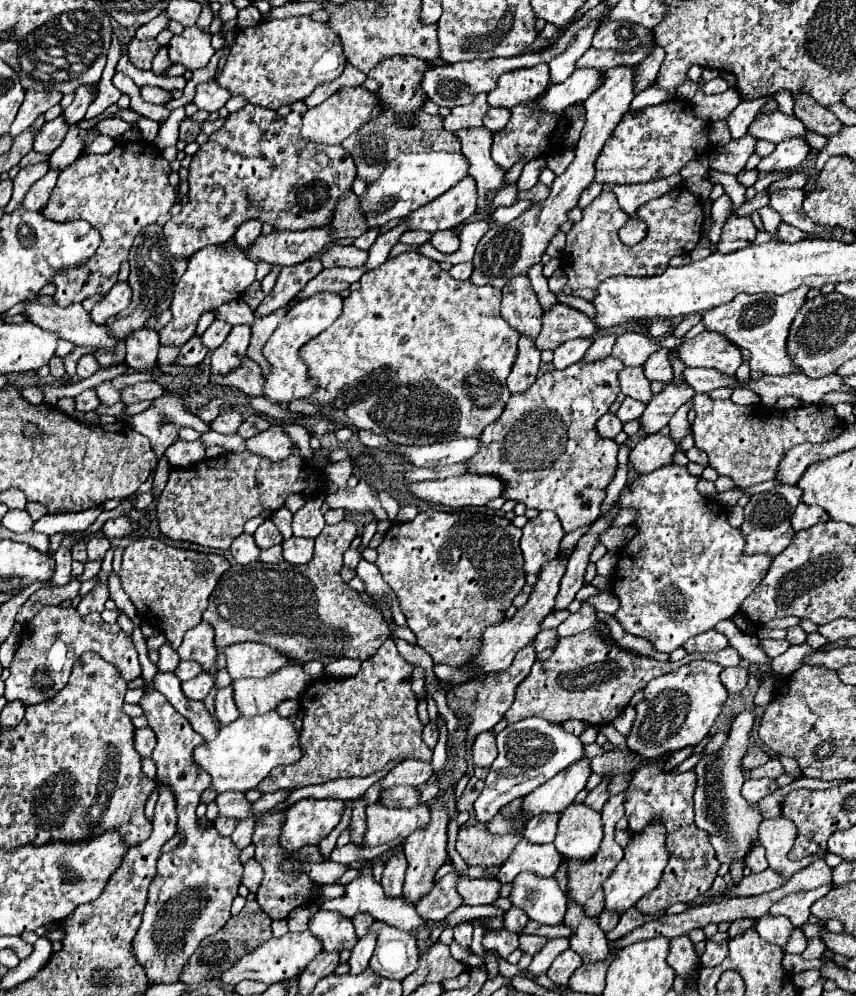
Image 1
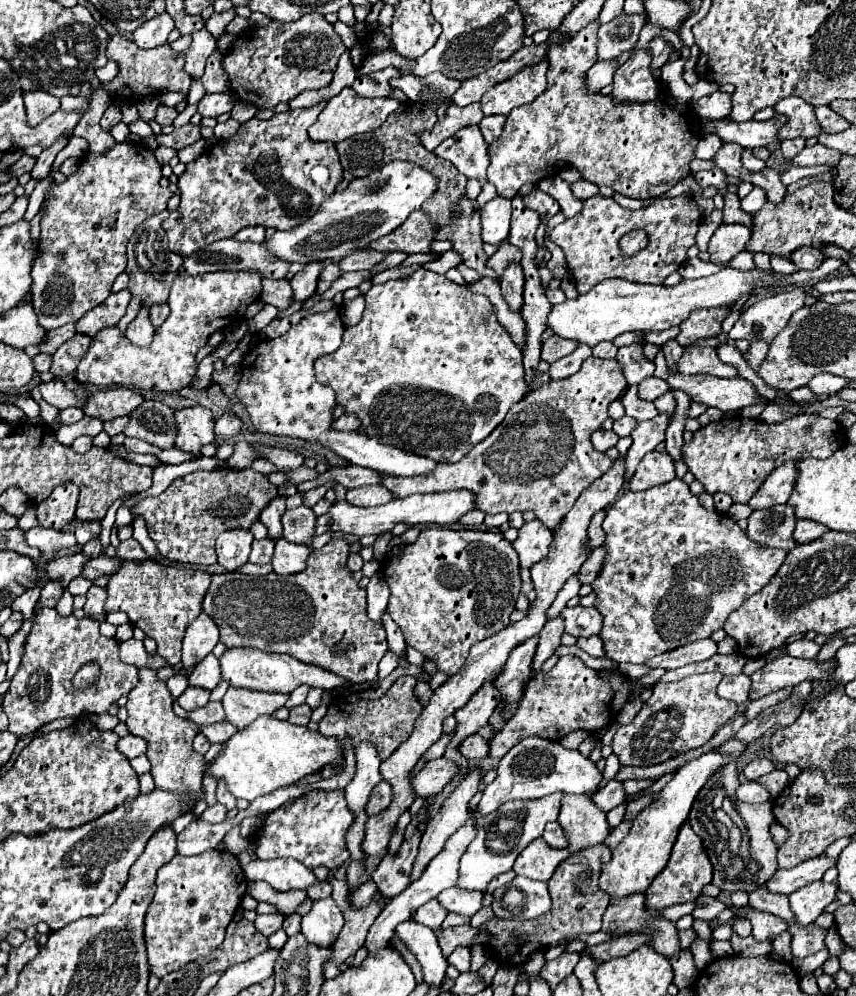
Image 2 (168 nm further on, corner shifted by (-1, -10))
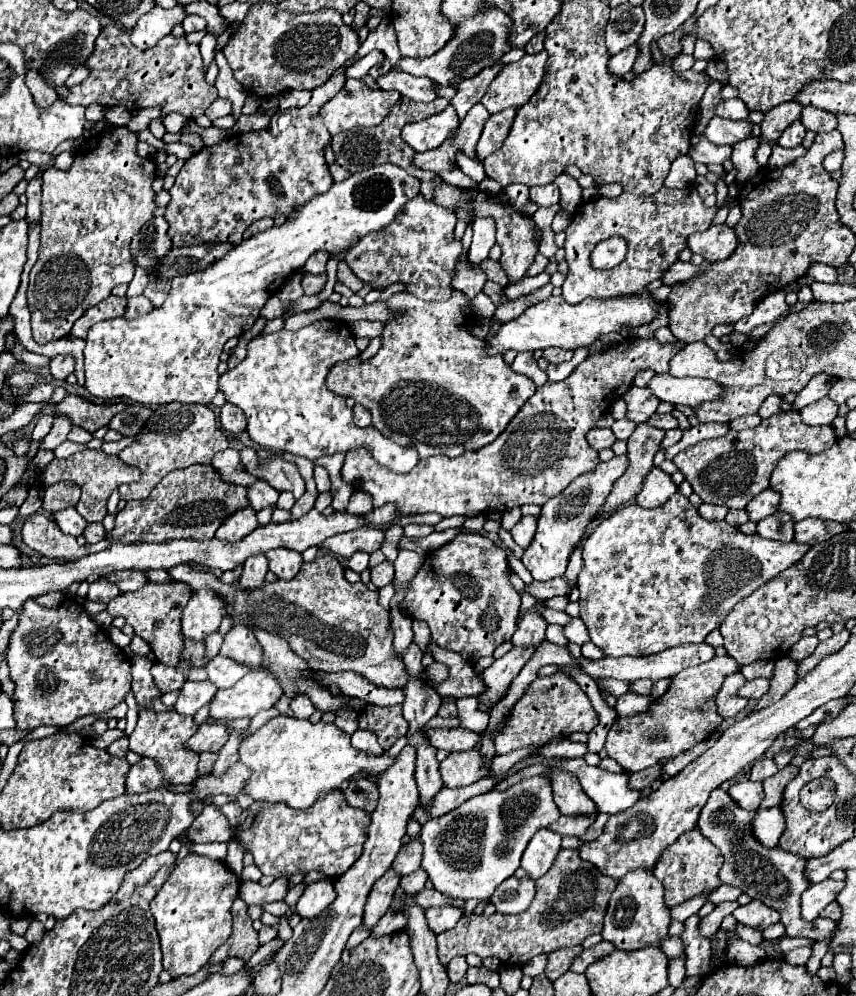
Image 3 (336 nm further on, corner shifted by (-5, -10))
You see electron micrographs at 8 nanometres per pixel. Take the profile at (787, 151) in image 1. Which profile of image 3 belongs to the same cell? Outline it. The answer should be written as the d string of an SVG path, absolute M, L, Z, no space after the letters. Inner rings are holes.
M796 120L796 122L792 122L792 124L782 132L782 136L778 138L778 144L780 144L780 146L786 146L786 148L800 146L804 134L806 134L806 128L802 126L800 120Z

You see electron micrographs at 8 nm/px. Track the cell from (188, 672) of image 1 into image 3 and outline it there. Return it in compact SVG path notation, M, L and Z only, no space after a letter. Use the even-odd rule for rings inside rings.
M218 654L216 658L212 658L210 666L206 666L206 672L208 672L208 680L214 682L218 688L230 688L246 672L250 672L250 668L234 662L232 658L226 658L226 656Z

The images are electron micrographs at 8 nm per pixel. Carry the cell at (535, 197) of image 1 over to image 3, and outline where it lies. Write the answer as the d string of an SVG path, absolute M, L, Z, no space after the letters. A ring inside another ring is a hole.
M554 182L530 188L530 200L538 206L554 206L560 202L560 192Z

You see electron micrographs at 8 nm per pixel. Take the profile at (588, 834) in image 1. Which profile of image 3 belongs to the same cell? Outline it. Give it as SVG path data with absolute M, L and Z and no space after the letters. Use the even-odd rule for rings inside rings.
M556 770L552 774L552 794L562 814L580 816L596 812L594 802L590 802L590 798L586 798L586 794L582 792L578 778L566 770Z

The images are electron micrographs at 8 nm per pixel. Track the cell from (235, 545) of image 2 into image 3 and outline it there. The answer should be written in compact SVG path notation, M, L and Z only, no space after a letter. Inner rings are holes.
M248 506L248 508L242 508L242 510L230 514L230 516L226 518L226 522L222 522L222 526L216 530L216 536L218 536L220 540L238 542L238 540L242 540L246 534L250 534L256 526L258 526L256 512Z

